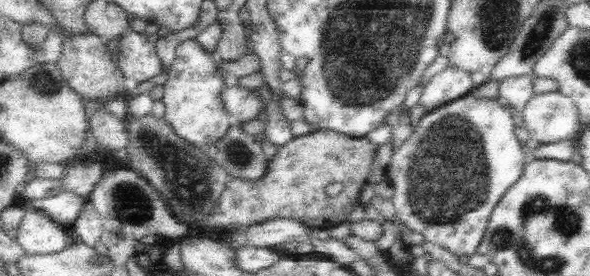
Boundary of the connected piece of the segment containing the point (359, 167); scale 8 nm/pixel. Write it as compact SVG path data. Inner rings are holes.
M317 129L316 132L295 136L278 148L270 161L265 181L250 183L243 179L230 179L215 213L203 225L209 229L222 229L251 225L271 218L289 218L307 227L332 228L346 221L349 213L359 204L359 187L366 182L379 146L369 136L352 138L333 130ZM335 182L341 182L344 188L331 197L325 192L325 187Z

